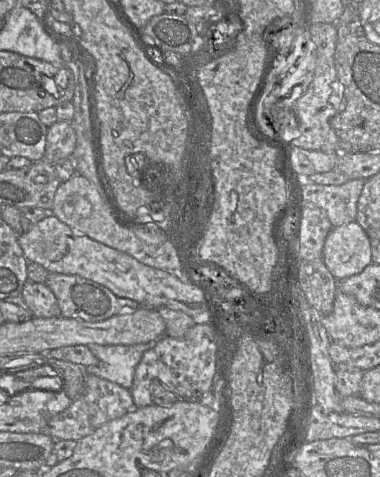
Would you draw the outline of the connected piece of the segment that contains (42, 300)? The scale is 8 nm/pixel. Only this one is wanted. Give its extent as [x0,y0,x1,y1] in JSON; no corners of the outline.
[21,280,61,318]

